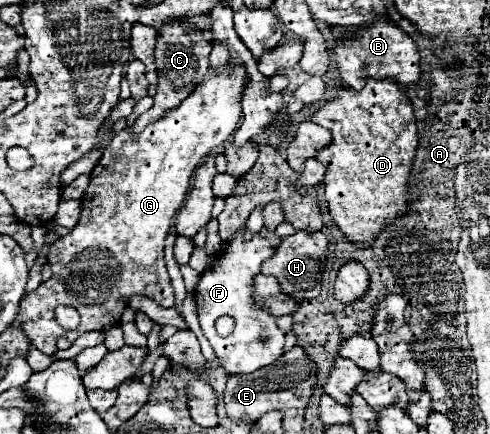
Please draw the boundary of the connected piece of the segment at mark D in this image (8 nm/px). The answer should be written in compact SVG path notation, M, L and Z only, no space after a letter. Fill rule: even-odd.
M368 78L362 90L334 88L334 96L310 120L332 132L332 142L314 156L326 166L324 196L330 216L348 240L370 244L392 218L406 212L406 184L418 146L412 104L394 80Z

